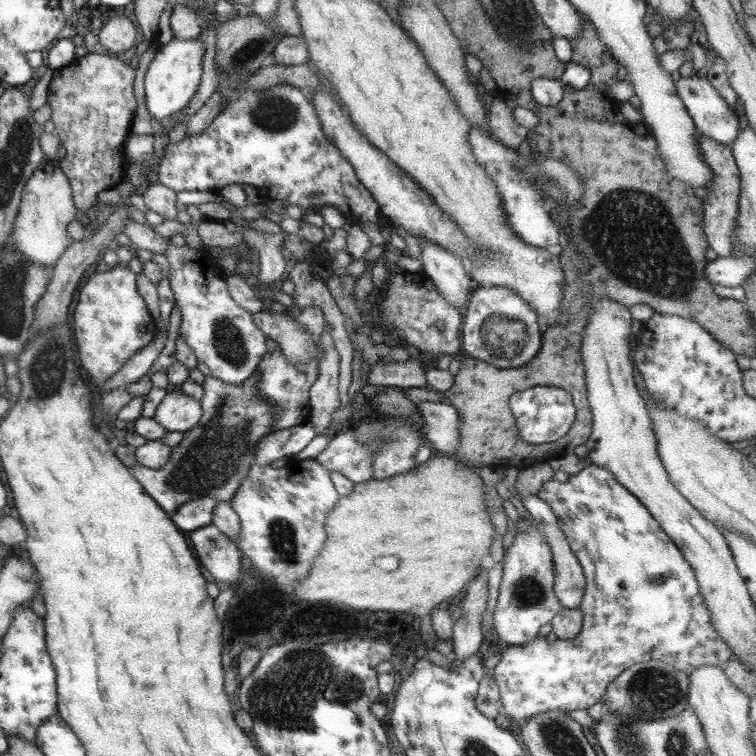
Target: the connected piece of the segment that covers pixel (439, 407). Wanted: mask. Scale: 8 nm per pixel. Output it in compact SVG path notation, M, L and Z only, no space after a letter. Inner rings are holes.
M421 401L415 404L427 429L426 440L440 453L452 457L457 450L457 417L455 409L447 403Z

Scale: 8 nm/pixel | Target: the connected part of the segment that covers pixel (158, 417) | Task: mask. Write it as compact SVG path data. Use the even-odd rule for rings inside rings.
M177 389L166 393L157 405L153 420L166 432L189 431L202 416L200 402Z

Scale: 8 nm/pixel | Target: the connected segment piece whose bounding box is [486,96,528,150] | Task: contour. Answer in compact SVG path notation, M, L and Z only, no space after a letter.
M497 96L488 108L486 125L493 140L512 150L526 139L528 131L513 120L511 108L505 105L505 100Z

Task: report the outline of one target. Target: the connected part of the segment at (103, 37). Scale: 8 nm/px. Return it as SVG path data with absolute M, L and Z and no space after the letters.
M123 16L121 18L110 18L105 22L97 36L103 48L112 56L125 52L135 43L136 26Z

